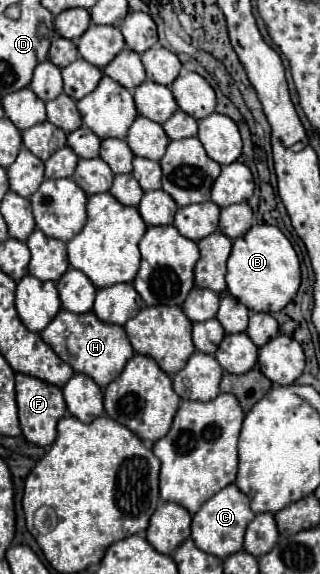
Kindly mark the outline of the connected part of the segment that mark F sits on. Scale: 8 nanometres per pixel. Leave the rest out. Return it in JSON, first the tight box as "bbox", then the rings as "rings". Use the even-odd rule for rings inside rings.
{"bbox":[16,373,66,447],"rings":[[[16,373],[16,403],[18,403],[18,417],[20,417],[20,429],[24,437],[40,447],[52,445],[56,437],[56,423],[66,413],[66,403],[62,399],[62,391],[56,385],[38,381],[36,377]]]}

